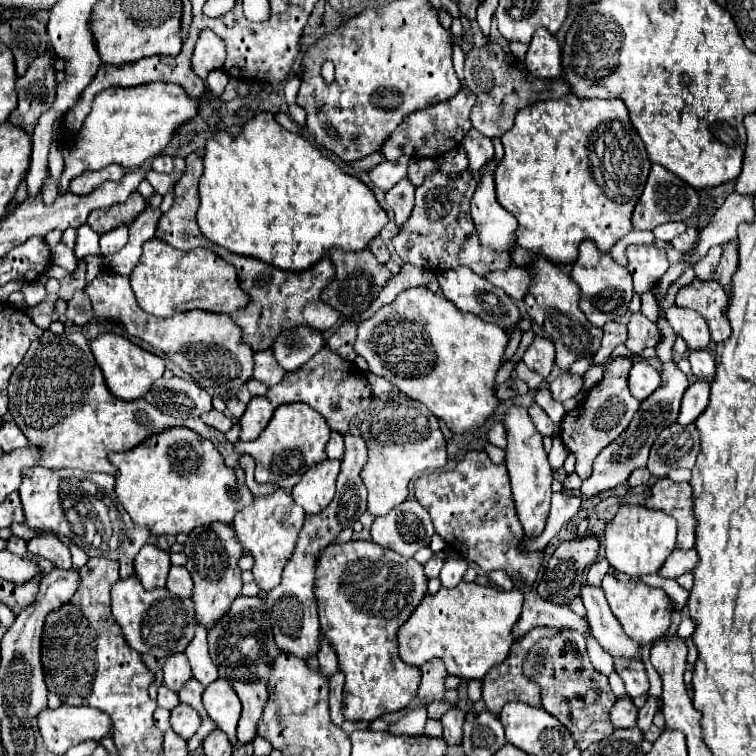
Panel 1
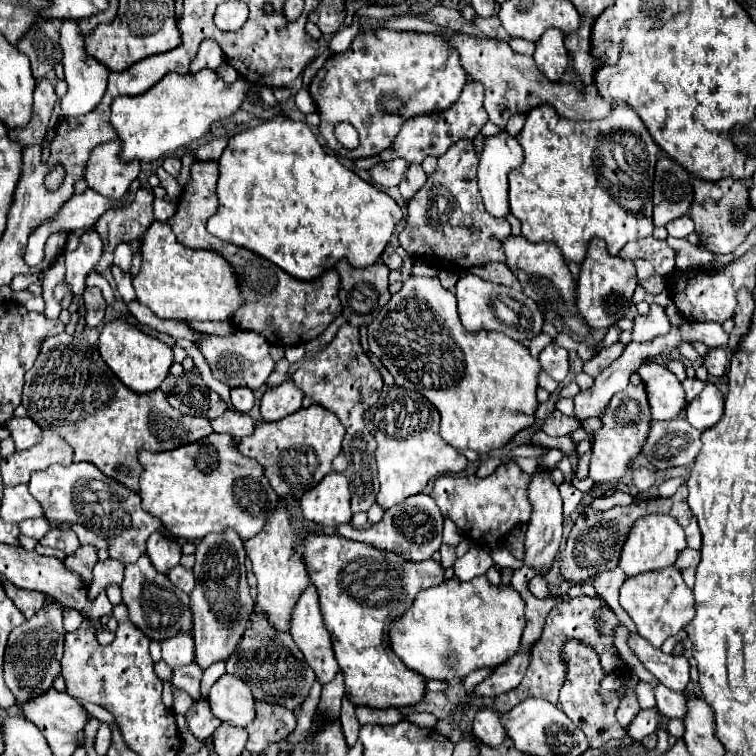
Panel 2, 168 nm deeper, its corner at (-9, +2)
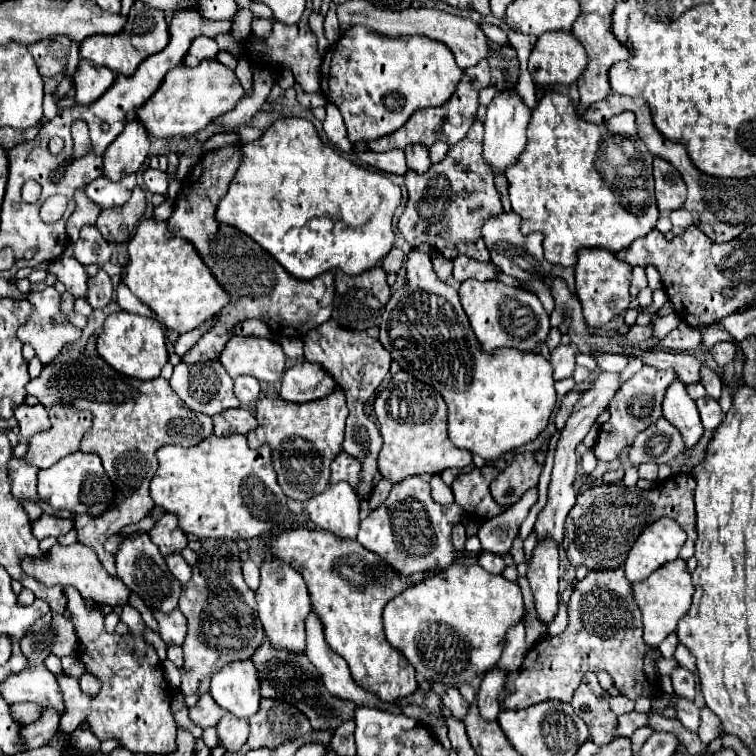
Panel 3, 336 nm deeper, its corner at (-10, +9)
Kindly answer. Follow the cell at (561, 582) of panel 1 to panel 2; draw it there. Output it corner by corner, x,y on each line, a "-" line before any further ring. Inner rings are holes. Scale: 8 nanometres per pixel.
681,484
679,490
671,496
671,498
651,498
645,502
633,502
629,506
615,506
611,510
605,512
597,512
593,508
585,508
585,512
575,520
569,540
565,544
565,550
559,554
559,570
561,576
571,582
571,584
583,584
583,582
591,582
595,580
595,576
603,570
601,566
609,566
609,570
613,570
619,562
619,554
621,554
621,544
625,542
625,536
629,532
629,524
633,524
633,520
643,518
647,514
671,514
683,528
687,534
687,546
689,548
701,548
701,532
697,528
697,518
693,516
689,504
687,504
687,484

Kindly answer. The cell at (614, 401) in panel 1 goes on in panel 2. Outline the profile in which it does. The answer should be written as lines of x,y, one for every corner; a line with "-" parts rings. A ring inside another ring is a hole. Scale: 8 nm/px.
637,372
631,376
629,386
611,398
609,408
605,410
601,422
603,422
603,426
597,432
593,432
589,478
595,482
601,482
601,484
615,484
617,480
621,480
627,474
627,462
643,446
643,440
647,438
649,424
651,424
645,388
643,388

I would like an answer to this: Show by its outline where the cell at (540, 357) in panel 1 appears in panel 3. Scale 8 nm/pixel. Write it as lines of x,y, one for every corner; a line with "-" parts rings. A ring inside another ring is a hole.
558,345
552,351
552,359
550,359
552,367
554,367
554,379
566,379
572,377
574,367
576,367
576,353
570,345

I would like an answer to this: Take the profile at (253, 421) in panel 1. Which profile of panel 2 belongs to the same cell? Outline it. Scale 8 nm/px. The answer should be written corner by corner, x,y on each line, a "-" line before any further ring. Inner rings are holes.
285,380
281,386
277,388
269,388
259,404
261,410
261,420
263,422
275,422
281,420
289,414
293,414
295,410
301,408
301,392
297,392
297,388
293,388
291,380

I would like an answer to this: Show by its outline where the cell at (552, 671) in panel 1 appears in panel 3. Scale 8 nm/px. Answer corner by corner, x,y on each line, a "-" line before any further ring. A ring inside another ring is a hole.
586,673
582,685
572,697
572,707
590,729
590,737
596,745
606,745
616,737
616,715
608,707
610,695
596,679
596,673

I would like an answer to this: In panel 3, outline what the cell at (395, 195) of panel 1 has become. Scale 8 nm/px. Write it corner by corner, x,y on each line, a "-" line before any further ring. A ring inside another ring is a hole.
408,145
404,151
406,151
408,169
412,169
416,173
424,173
432,165
428,149
424,145

